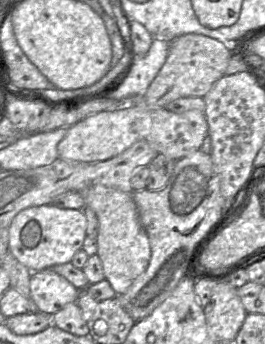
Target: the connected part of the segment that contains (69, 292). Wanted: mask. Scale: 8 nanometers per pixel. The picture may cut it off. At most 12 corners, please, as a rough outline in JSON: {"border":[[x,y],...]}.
{"border":[[51,269],[31,273],[37,311],[54,315],[80,290]]}

